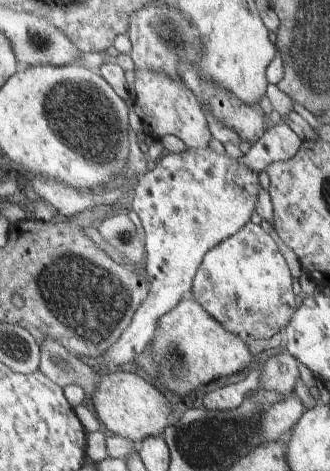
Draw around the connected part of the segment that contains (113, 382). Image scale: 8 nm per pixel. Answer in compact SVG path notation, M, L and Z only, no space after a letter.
M119 371L102 376L101 385L92 402L101 427L105 431L130 439L139 446L147 438L164 437L167 428L173 424L172 412L174 412L174 408L172 408L172 402L164 396L164 392L160 392L156 382L148 382L146 378L142 378L134 372Z

